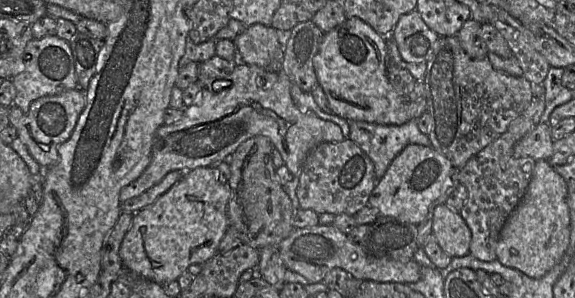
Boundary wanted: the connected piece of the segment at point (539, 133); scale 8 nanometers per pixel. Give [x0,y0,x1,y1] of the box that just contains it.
[513,123,553,161]

